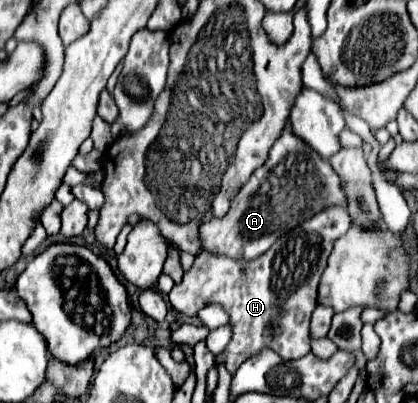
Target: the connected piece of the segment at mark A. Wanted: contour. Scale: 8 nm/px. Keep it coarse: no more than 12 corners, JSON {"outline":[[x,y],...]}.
{"outline":[[288,123],[266,163],[200,227],[202,249],[256,259],[330,205],[342,179]]}

